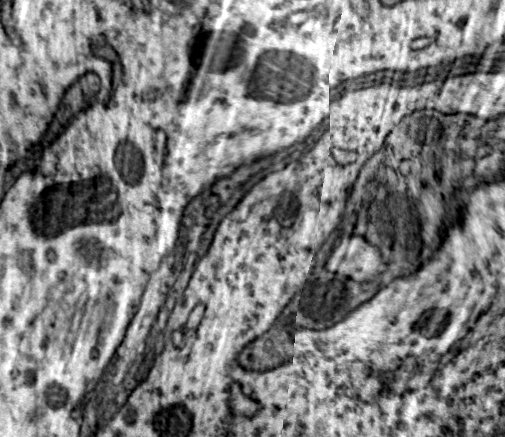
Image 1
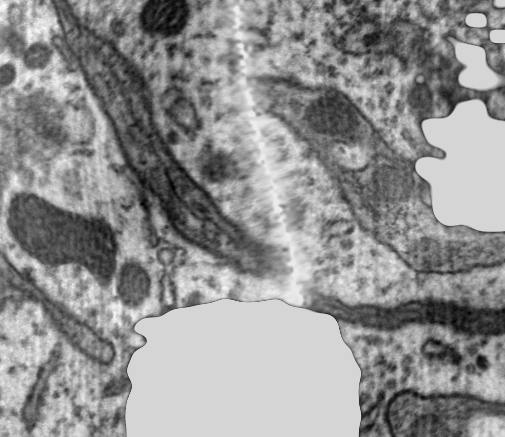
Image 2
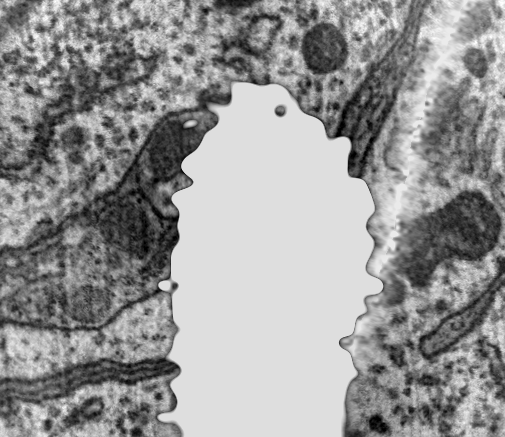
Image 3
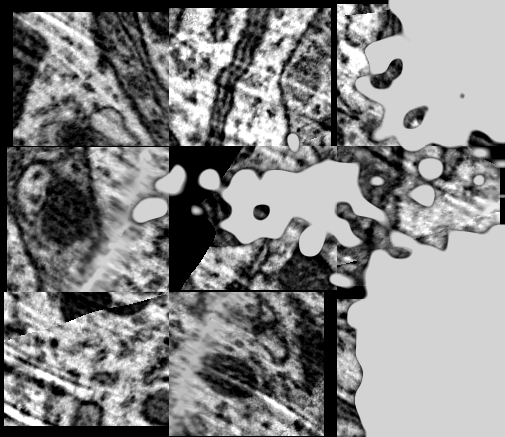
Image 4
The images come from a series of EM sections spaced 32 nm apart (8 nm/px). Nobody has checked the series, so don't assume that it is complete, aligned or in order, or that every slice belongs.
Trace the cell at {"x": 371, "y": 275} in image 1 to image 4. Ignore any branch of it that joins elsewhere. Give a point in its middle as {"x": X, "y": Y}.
{"x": 29, "y": 188}

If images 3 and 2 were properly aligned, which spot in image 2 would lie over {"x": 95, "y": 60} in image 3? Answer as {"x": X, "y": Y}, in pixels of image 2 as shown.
{"x": 385, "y": 21}

